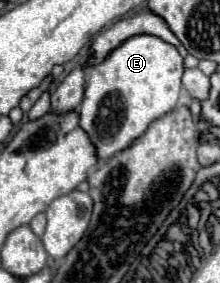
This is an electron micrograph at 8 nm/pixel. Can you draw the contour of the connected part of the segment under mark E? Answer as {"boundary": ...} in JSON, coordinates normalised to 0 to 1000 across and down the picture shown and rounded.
{"boundary":[[[700,124],[591,131],[545,166],[527,166],[455,230],[391,244],[391,314],[382,314],[382,350],[355,378],[355,406],[364,406],[364,449],[400,470],[418,512],[436,519],[445,569],[482,569],[518,555],[536,527],[573,527],[573,512],[591,512],[609,484],[664,470],[682,428],[709,428],[718,413],[773,399],[773,385],[800,378],[827,258],[836,258],[836,216],[800,180],[800,166],[745,152]]]}

